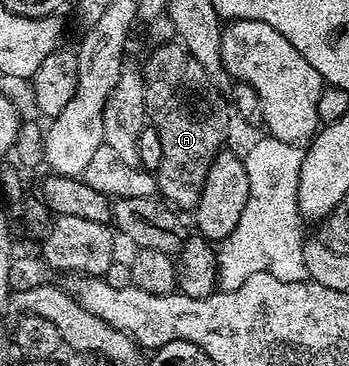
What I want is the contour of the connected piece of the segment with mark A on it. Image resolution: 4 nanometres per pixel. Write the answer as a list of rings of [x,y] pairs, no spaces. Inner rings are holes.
[[[171,41],[158,47],[142,65],[146,112],[162,140],[162,164],[154,172],[159,197],[181,211],[191,211],[214,156],[225,145],[230,106],[222,91],[210,84],[202,64],[179,41]]]

